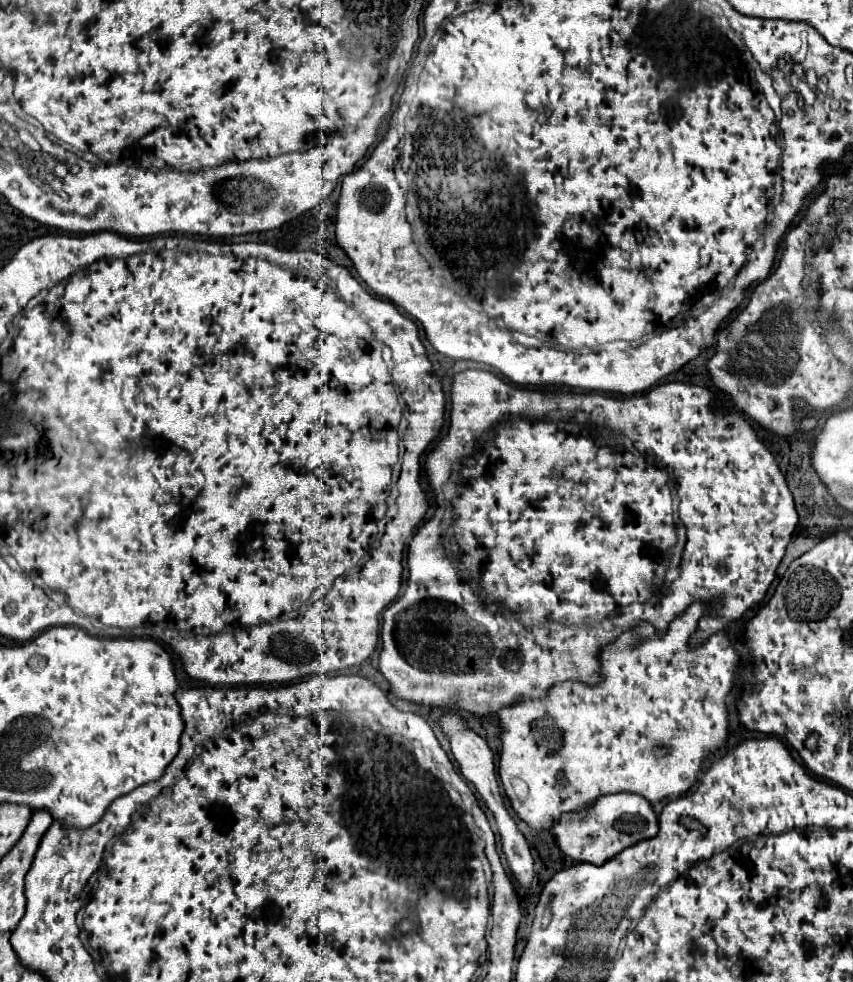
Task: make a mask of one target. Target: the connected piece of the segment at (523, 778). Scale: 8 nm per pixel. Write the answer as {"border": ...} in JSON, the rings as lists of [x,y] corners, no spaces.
{"border":[[[694,602],[686,614],[668,624],[664,634],[656,634],[656,628],[648,622],[638,622],[600,650],[600,672],[604,674],[598,686],[558,682],[544,698],[520,698],[520,702],[496,712],[502,740],[498,774],[514,812],[532,830],[554,830],[564,814],[580,812],[606,794],[640,792],[654,804],[662,798],[686,794],[696,784],[704,760],[726,746],[728,698],[740,666],[728,628],[712,634],[700,646],[688,646],[700,618],[704,618],[704,606]]]}

